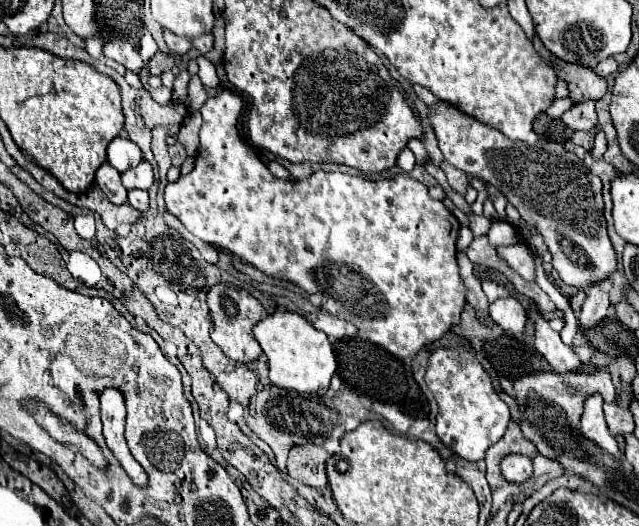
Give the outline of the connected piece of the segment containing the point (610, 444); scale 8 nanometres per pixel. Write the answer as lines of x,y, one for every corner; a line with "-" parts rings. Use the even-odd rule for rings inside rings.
597,393
591,395
591,397
585,401
585,411
583,411
583,415
581,415
579,431
581,431
587,439
599,443
599,447
603,447
605,451
609,451
611,455
615,455
615,459
621,459
621,457
619,457
617,441
609,435
607,425
605,425
603,399
601,399

